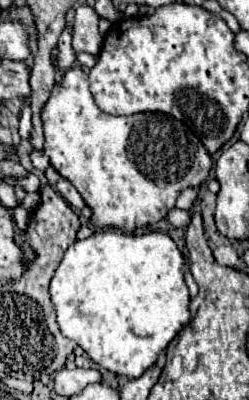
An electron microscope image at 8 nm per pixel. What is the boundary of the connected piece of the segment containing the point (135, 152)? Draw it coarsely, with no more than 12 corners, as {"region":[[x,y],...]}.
{"region":[[79,67],[45,153],[97,229],[165,219],[213,167],[165,113],[103,113]]}

